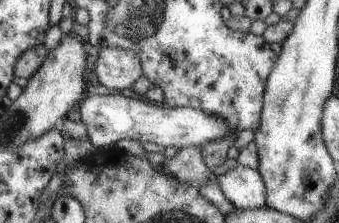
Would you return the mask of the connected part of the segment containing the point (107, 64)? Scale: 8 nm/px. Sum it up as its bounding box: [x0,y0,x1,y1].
[95,46,144,91]

